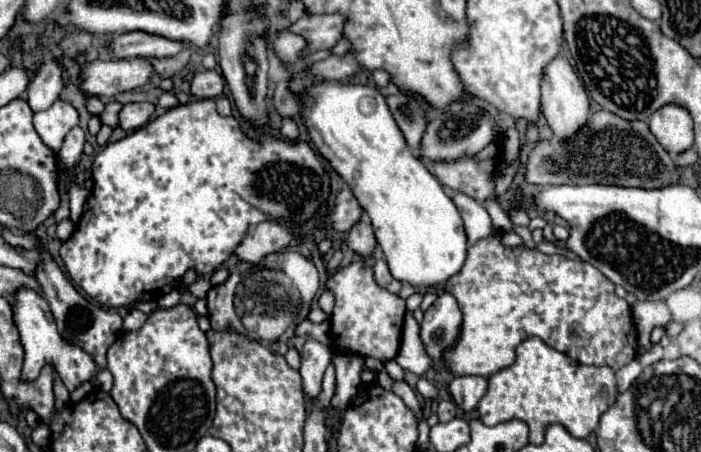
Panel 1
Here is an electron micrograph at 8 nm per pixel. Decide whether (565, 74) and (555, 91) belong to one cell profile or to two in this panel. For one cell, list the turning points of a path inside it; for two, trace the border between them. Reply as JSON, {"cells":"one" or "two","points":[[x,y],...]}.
{"cells":"one","points":[[559,82]]}

